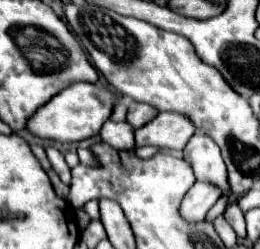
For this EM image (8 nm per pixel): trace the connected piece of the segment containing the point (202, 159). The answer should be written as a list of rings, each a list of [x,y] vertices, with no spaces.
[[[196,133],[184,149],[184,159],[192,165],[198,181],[208,181],[228,193],[228,173],[220,155],[220,147],[206,135]]]

